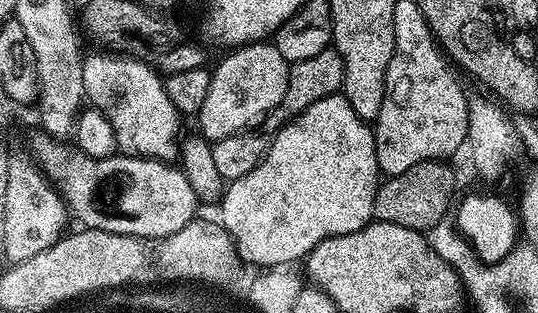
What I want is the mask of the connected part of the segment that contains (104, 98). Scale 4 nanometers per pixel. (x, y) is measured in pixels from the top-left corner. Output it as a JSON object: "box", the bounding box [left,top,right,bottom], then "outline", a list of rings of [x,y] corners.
{"box":[83,53,179,161],"outline":[[[117,53],[88,54],[83,61],[83,93],[86,102],[108,118],[116,133],[116,145],[124,155],[136,155],[139,159],[162,159],[175,161],[179,157],[179,110],[169,101],[169,93],[165,93],[163,79],[159,71],[150,62],[133,59]]]}

